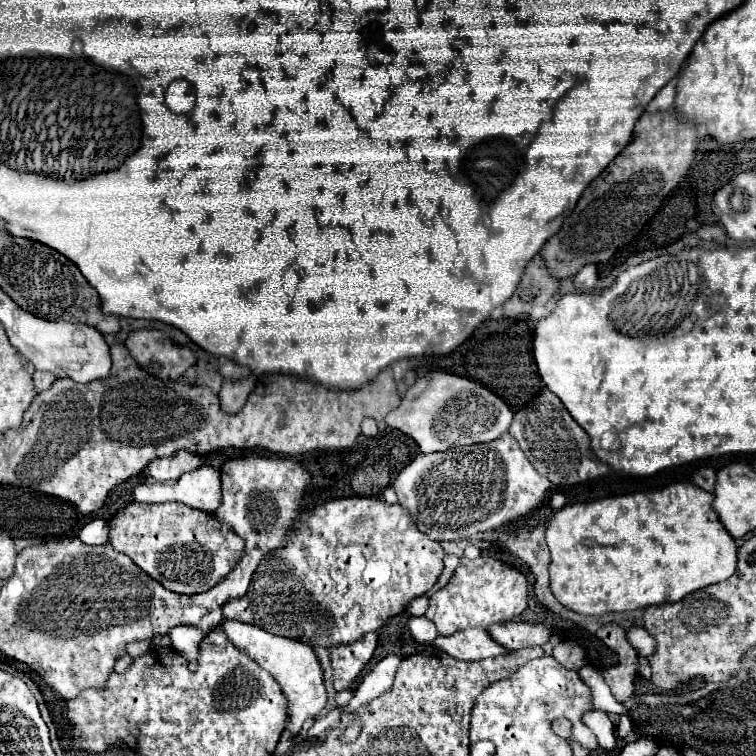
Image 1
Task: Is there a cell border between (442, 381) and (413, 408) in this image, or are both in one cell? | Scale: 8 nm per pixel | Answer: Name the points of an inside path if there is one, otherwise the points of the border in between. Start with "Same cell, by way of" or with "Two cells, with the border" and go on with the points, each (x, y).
Same cell, by way of (430, 394)

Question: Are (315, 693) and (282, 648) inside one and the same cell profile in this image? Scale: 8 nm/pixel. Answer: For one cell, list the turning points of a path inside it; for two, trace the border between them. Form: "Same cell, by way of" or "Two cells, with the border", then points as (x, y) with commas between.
Same cell, by way of (295, 674)

